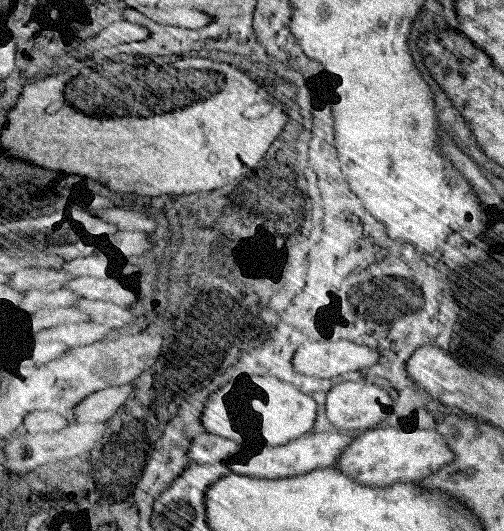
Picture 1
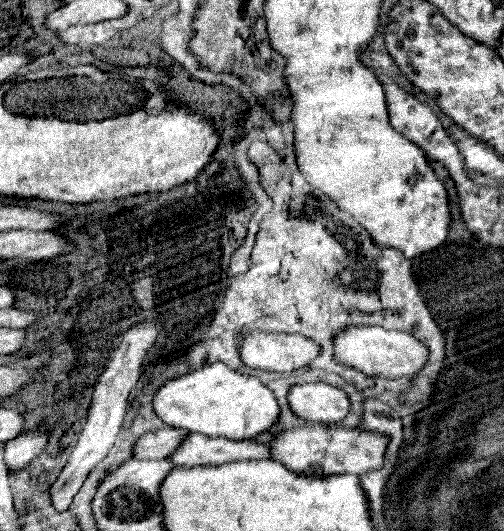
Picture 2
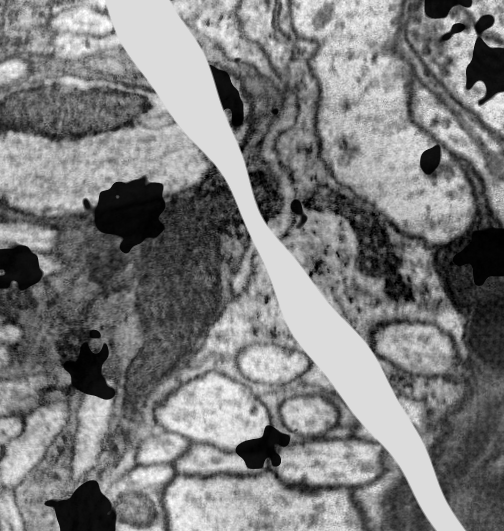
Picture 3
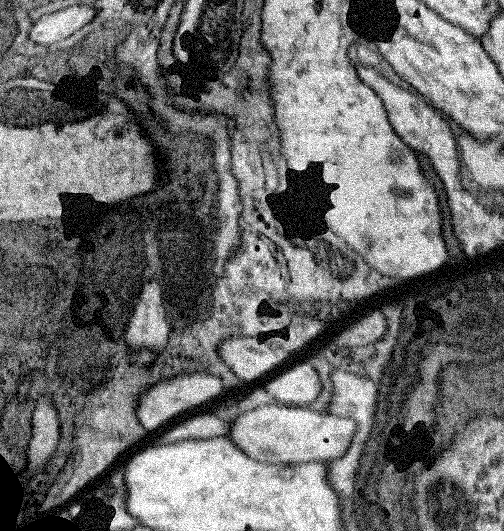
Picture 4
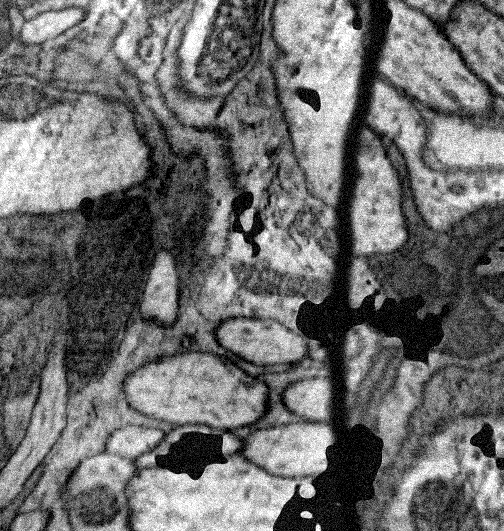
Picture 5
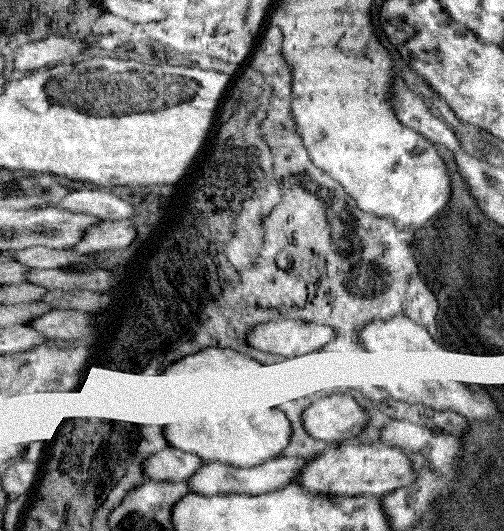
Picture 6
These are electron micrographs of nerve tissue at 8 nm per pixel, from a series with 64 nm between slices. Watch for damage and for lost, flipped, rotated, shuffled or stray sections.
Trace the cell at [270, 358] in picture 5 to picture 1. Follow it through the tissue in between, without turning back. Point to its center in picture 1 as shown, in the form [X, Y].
[323, 359]

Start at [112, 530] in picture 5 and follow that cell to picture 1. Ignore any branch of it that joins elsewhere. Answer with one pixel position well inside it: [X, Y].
[178, 515]

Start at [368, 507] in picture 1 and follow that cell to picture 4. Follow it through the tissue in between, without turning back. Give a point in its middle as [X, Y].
[245, 512]

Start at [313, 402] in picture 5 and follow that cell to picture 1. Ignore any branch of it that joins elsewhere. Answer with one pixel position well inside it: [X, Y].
[351, 405]

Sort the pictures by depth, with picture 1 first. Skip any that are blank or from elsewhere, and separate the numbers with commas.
1, 6, 3, 2, 4, 5

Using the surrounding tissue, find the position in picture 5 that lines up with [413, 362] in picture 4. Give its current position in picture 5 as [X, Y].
[406, 381]

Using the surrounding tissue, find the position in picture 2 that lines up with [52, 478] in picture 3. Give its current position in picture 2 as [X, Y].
[56, 476]

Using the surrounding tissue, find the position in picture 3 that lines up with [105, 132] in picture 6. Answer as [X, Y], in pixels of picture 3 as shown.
[67, 154]

